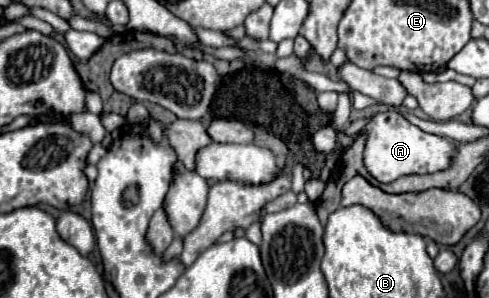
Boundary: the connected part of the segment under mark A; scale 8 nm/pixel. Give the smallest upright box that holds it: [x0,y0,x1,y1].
[365,110,455,184]

